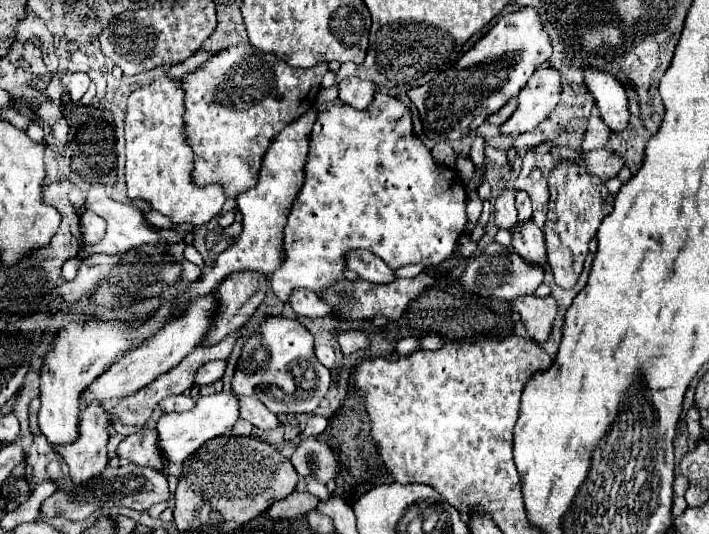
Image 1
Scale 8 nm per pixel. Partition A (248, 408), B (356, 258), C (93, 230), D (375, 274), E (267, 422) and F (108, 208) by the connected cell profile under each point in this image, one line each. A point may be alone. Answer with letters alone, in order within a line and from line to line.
A E
B D
C
F

